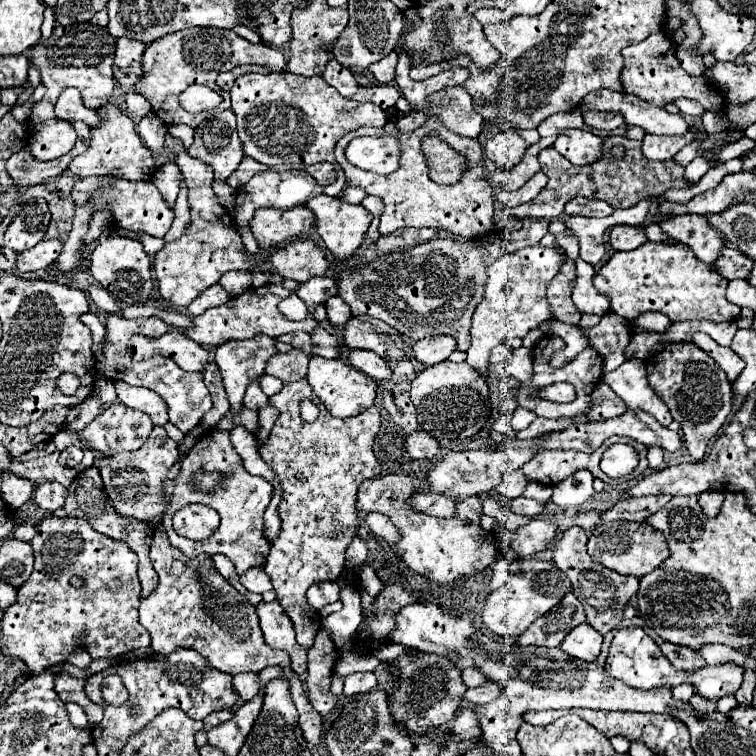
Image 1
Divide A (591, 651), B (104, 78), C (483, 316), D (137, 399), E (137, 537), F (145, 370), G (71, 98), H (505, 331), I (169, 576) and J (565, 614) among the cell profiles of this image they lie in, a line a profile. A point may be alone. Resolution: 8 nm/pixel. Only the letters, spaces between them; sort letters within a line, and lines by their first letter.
A
B
C H
D
E
F
G
I
J

